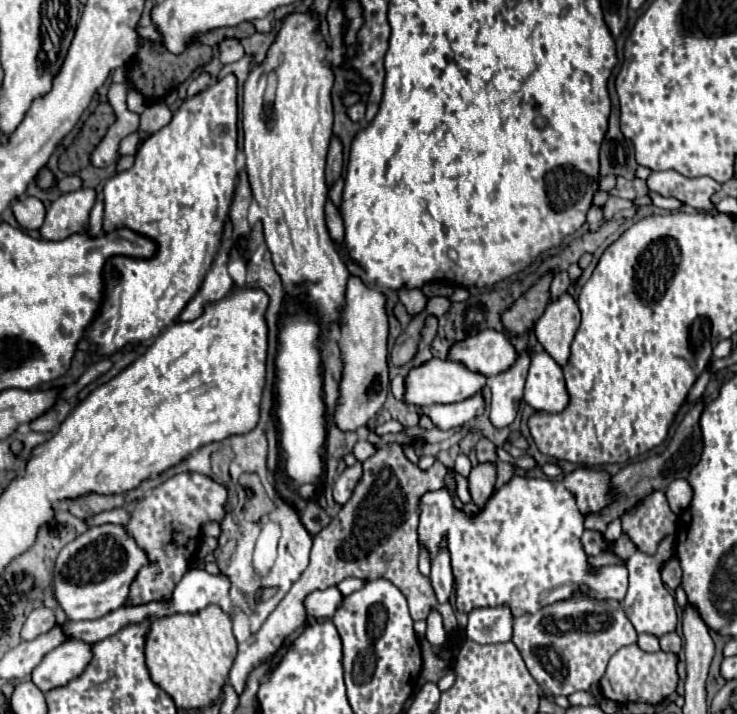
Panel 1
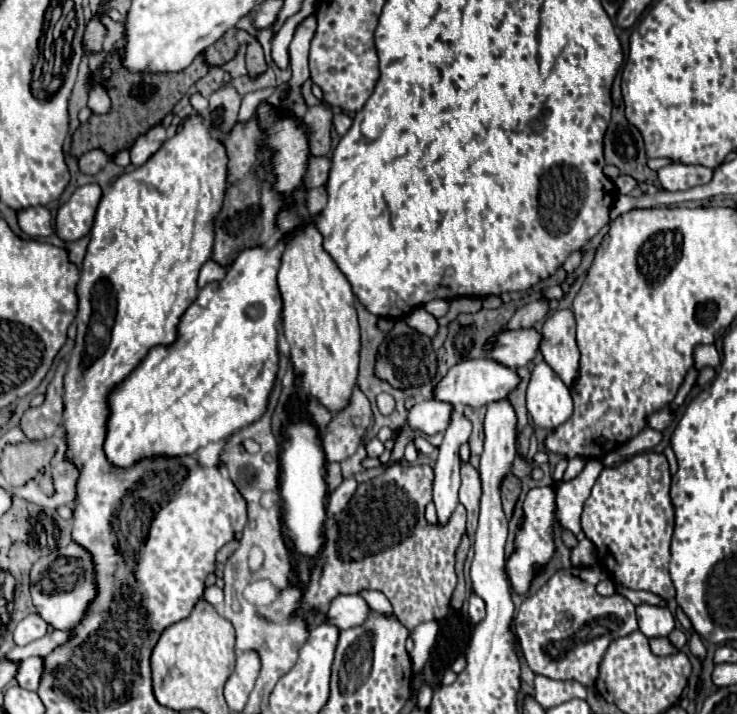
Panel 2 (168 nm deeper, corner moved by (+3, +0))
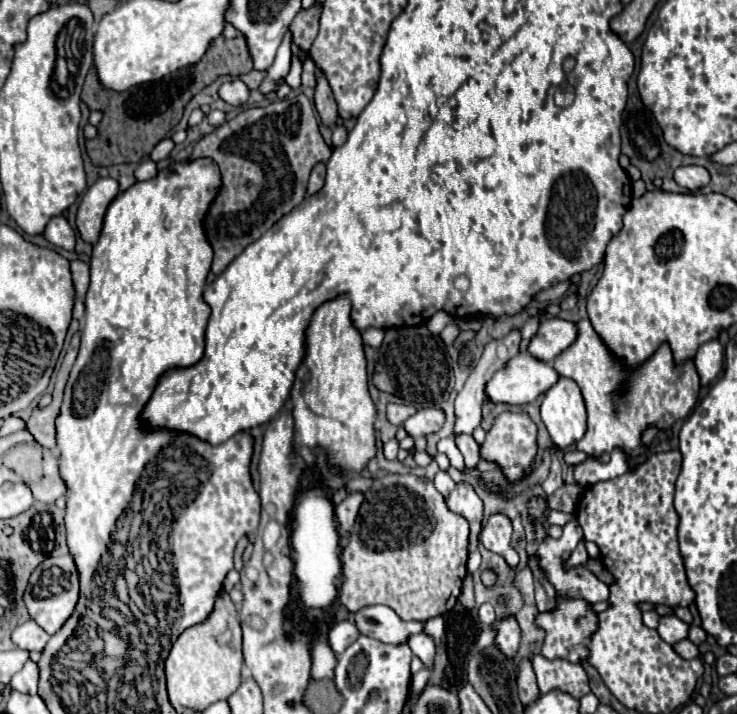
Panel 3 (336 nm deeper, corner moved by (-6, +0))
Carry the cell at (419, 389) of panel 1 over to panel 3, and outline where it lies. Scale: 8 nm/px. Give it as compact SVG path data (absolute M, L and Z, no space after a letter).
M522 352L492 376L486 384L486 394L492 402L522 406L550 390L558 378L560 374L548 362L538 360L530 352Z

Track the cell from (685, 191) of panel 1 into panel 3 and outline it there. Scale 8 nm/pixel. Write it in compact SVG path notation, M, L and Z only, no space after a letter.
M680 166L674 172L674 180L682 188L688 188L690 192L696 192L696 190L708 186L710 174L708 174L708 170L704 166Z

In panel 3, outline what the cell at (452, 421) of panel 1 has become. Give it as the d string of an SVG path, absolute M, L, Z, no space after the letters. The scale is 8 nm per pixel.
M422 408L404 422L404 430L408 432L408 436L418 438L418 436L438 432L442 428L442 424L444 424L444 412L442 410L438 410L438 408Z

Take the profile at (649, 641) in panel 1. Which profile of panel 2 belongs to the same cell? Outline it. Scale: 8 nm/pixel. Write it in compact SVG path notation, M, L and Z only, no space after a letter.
M651 638L649 646L651 646L651 652L659 654L659 656L667 656L667 654L677 652L677 648L673 648L667 638Z

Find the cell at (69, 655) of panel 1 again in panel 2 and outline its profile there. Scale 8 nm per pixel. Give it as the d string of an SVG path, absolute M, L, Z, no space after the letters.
M33 656L33 658L27 658L21 662L19 672L17 672L17 682L21 688L37 690L41 676L43 676L43 658Z

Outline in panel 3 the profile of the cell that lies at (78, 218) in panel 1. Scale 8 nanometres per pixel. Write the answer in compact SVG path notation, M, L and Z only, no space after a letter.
M100 178L86 190L76 214L78 232L86 242L90 244L98 242L106 208L116 198L116 194L118 194L118 180L114 178Z

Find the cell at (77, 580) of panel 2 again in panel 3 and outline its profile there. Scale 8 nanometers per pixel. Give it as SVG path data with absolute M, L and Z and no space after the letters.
M70 554L58 556L58 558L46 558L32 572L24 592L24 604L28 608L30 618L48 634L56 634L60 630L60 626L72 614L76 600L78 600L78 572L76 572L76 566L72 564Z

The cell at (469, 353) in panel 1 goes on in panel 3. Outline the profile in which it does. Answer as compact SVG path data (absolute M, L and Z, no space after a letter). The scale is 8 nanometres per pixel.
M544 318L538 334L532 338L528 352L544 362L554 362L554 358L564 352L578 336L578 328L570 320Z

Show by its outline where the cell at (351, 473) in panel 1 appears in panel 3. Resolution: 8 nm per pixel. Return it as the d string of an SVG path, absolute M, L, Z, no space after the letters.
M356 492L356 494L348 494L346 500L342 500L340 504L336 504L334 514L336 514L336 520L338 520L338 528L342 532L350 532L352 530L362 500L364 500L364 496Z

